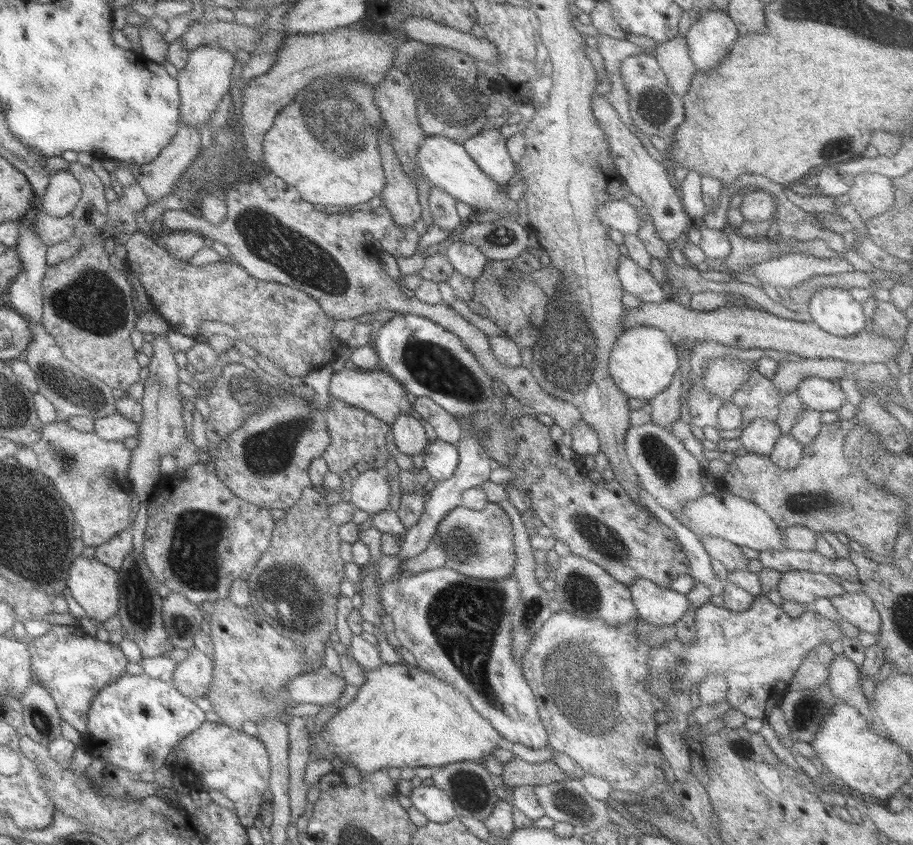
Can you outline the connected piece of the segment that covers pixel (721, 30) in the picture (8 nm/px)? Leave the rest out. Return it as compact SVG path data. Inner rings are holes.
M705 10L693 18L685 39L696 71L707 73L715 69L739 37L739 30L727 11Z

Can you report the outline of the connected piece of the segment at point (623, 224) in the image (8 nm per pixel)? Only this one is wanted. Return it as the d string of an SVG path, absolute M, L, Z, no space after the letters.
M624 200L608 201L596 209L598 220L610 230L618 230L623 235L637 235L644 218L640 212Z

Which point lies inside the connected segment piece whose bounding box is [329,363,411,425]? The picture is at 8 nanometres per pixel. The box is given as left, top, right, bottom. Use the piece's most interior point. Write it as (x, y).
(376, 392)

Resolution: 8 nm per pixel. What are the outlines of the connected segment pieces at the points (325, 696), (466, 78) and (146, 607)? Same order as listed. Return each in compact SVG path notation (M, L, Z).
M324 665L320 670L312 674L302 674L295 676L288 687L288 698L295 706L303 703L310 703L321 706L332 705L338 701L342 692L347 686L347 681L343 675L334 675Z
M432 47L428 53L416 55L415 59L411 60L405 73L414 85L413 91L417 98L417 119L419 120L419 125L428 136L446 137L454 142L463 144L463 142L466 142L473 135L483 130L482 128L489 120L485 111L489 99L478 87L479 72L475 58L452 49Z
M132 550L124 557L122 566L117 571L119 582L119 611L117 617L122 628L128 632L128 639L139 646L143 658L166 655L175 647L169 639L161 617L163 598L158 595L158 582L147 567L143 554Z

